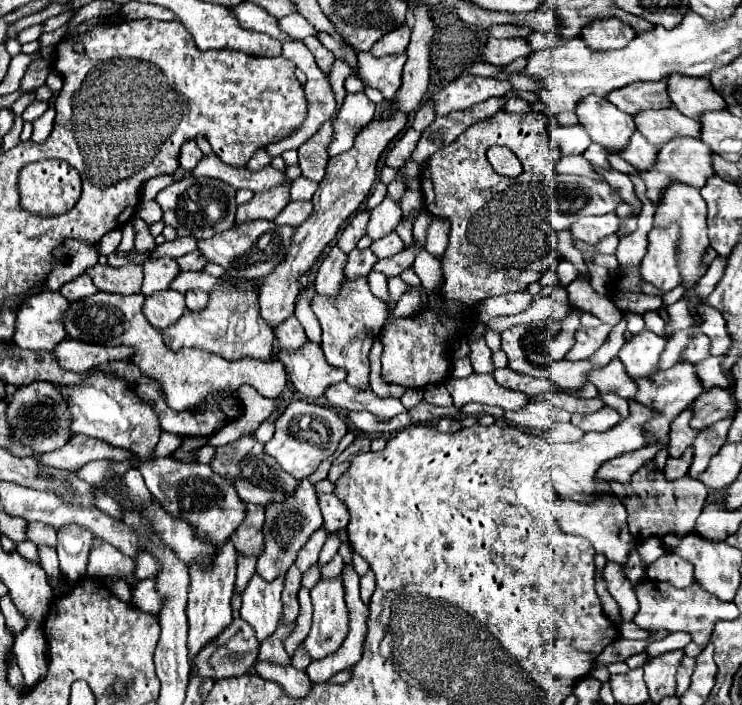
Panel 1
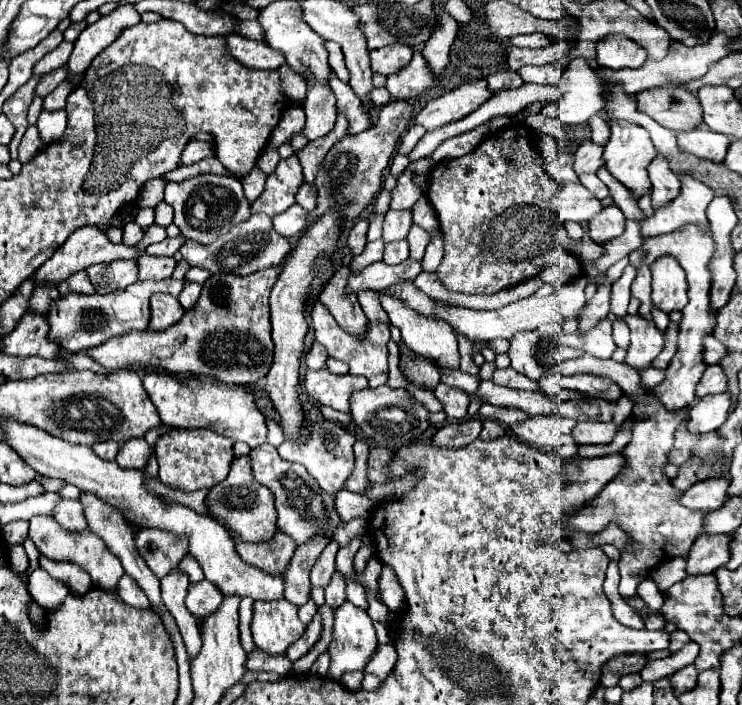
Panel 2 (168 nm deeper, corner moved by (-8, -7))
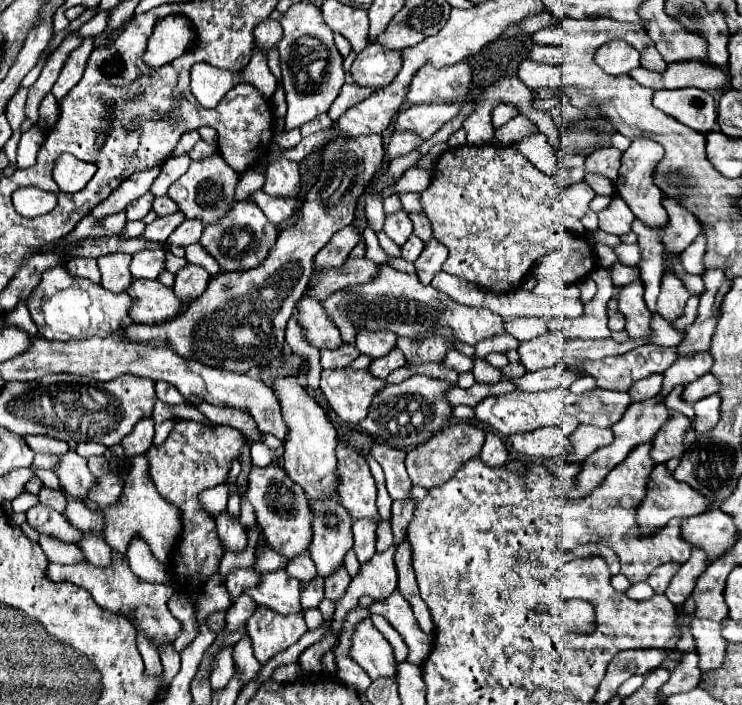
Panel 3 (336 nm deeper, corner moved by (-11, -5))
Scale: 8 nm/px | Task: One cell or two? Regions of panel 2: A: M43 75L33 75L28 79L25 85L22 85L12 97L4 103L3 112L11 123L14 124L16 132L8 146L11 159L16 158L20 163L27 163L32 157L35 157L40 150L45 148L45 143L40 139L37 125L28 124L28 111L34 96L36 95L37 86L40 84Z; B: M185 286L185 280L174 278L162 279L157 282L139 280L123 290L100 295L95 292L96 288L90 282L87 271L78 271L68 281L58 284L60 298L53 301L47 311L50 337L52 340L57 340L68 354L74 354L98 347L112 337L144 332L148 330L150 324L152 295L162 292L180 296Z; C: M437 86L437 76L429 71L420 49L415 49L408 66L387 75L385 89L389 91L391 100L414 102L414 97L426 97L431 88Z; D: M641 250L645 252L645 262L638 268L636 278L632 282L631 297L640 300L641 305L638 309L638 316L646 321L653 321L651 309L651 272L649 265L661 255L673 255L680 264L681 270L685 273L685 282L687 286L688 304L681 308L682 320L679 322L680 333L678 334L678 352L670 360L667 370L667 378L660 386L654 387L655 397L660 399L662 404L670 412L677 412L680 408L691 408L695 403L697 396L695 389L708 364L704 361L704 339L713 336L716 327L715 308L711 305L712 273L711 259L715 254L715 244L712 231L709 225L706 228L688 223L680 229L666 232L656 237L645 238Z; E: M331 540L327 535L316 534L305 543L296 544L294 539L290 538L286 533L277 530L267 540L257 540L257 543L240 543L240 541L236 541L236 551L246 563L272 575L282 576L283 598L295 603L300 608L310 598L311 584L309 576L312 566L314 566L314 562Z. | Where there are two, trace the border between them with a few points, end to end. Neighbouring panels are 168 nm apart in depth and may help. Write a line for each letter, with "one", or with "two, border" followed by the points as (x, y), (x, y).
A: two, border (29, 125), (19, 140), (17, 157)
B: two, border (95, 292), (91, 294), (71, 293), (60, 296)
C: one
D: one
E: two, border (297, 544), (293, 548), (287, 567), (282, 572), (282, 575)

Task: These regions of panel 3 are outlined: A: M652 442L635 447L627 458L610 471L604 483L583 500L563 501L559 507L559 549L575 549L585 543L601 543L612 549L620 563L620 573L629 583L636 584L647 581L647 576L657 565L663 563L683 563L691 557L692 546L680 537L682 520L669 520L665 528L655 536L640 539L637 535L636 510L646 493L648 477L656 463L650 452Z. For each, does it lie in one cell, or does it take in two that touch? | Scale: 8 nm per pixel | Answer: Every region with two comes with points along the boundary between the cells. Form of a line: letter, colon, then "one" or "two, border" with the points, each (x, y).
A: one

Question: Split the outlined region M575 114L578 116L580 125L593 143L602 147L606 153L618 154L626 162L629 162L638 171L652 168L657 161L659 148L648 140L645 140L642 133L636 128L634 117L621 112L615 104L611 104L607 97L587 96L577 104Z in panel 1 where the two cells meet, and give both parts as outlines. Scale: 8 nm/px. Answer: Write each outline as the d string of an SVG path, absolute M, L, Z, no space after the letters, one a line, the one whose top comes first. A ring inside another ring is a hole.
M585 97L577 104L575 114L591 141L606 153L617 154L625 150L637 130L634 117L621 112L607 97Z
M637 129L633 132L628 147L617 154L634 166L636 170L641 171L652 168L654 162L657 161L658 151L659 148L645 140L642 133Z

